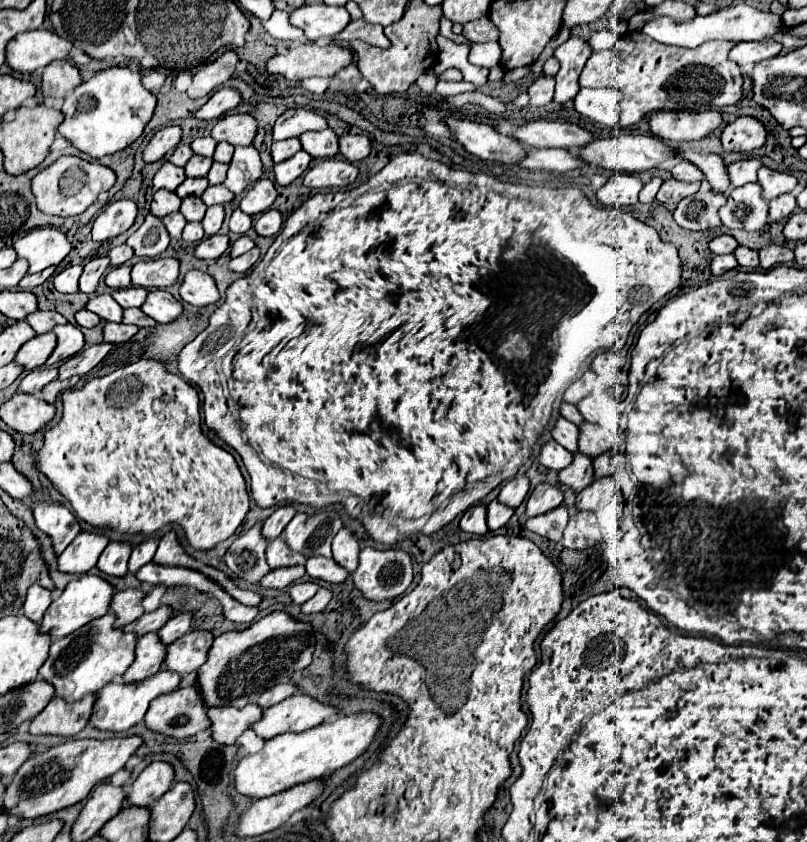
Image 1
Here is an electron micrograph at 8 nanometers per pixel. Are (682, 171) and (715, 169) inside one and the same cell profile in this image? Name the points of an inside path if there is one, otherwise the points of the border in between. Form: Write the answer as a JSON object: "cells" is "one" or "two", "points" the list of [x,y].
{"cells":"two","points":[[681,160],[692,162],[696,167],[698,167],[699,170],[702,170],[703,176],[706,176],[706,183]]}

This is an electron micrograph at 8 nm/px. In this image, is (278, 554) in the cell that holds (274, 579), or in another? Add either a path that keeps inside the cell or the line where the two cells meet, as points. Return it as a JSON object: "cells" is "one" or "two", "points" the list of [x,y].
{"cells":"two","points":[[271,568],[277,570],[277,568],[282,567],[305,565]]}

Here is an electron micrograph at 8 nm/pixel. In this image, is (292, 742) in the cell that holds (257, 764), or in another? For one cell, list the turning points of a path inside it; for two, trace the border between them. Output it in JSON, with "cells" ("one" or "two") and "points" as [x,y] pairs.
{"cells":"one","points":[[282,756]]}

